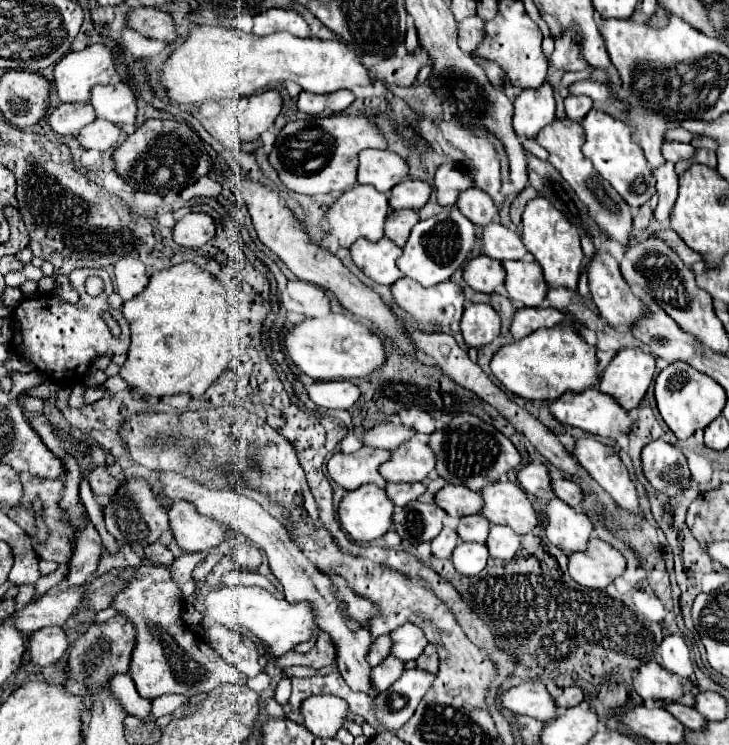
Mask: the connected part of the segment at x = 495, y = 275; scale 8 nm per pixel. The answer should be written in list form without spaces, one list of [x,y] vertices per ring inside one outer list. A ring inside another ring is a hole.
[[[478,255],[466,263],[462,277],[474,291],[494,293],[504,283],[504,269],[500,261],[494,261],[486,255]]]

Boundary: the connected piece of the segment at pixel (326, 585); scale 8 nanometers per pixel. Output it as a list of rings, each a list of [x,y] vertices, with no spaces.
[[[160,473],[160,485],[164,495],[168,495],[172,501],[176,499],[184,499],[192,505],[196,505],[196,509],[200,511],[200,515],[210,517],[214,521],[222,521],[224,525],[228,525],[232,529],[232,533],[240,533],[244,535],[250,543],[254,543],[258,549],[262,549],[268,557],[270,569],[276,575],[276,579],[282,583],[284,587],[284,595],[288,603],[302,603],[308,601],[312,605],[312,613],[314,613],[314,621],[318,625],[320,631],[330,635],[330,641],[336,649],[336,665],[344,677],[344,681],[348,683],[348,687],[352,691],[364,691],[370,697],[376,697],[372,685],[370,685],[370,665],[366,663],[366,653],[370,649],[370,631],[362,625],[356,629],[348,627],[348,615],[346,615],[346,605],[342,605],[342,601],[334,595],[334,583],[330,583],[330,577],[318,573],[308,559],[298,551],[296,545],[290,545],[290,539],[286,535],[284,525],[274,519],[268,511],[264,511],[256,501],[244,497],[242,493],[236,493],[232,489],[222,489],[222,491],[210,491],[204,485],[198,485],[190,479],[184,479],[178,473]]]

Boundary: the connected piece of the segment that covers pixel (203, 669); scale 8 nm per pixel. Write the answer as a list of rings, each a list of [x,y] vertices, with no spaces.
[[[140,565],[138,569],[134,569],[134,577],[114,597],[112,607],[122,617],[130,619],[136,629],[136,643],[130,659],[130,677],[138,693],[146,699],[154,699],[164,693],[200,695],[222,683],[246,683],[246,677],[240,675],[238,669],[222,661],[222,657],[208,645],[204,645],[200,637],[186,631],[188,627],[180,617],[182,605],[182,595],[176,583],[170,579],[170,571],[156,565]]]

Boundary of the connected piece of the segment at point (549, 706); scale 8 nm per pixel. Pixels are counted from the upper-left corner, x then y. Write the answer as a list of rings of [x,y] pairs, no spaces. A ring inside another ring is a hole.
[[[526,681],[504,691],[500,695],[500,703],[516,715],[528,715],[542,723],[550,721],[550,717],[556,717],[554,699],[540,681]]]

